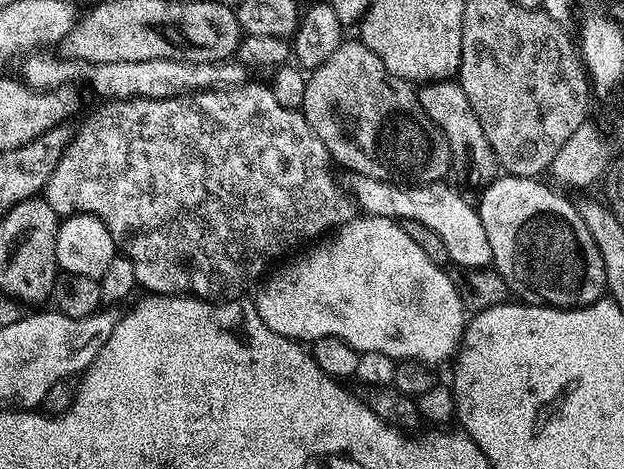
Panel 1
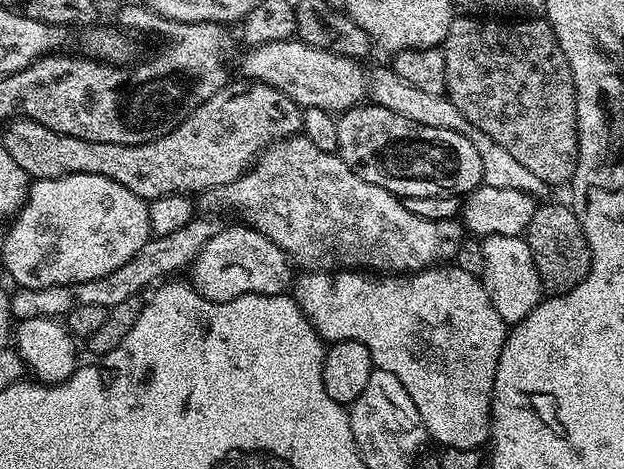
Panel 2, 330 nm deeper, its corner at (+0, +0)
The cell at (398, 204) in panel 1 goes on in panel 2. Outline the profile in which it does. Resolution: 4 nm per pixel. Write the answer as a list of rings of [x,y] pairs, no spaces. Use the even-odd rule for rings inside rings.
[[[523,235],[485,236],[480,245],[484,255],[484,289],[494,302],[494,308],[502,314],[504,323],[509,326],[515,326],[525,320],[542,303],[542,297],[545,295],[543,292],[546,292],[546,285],[532,257],[533,245],[528,245],[524,239]]]

